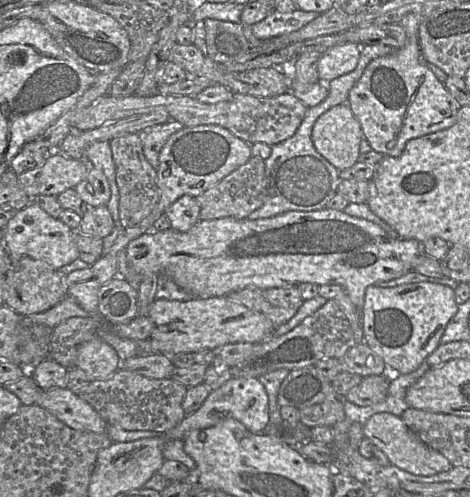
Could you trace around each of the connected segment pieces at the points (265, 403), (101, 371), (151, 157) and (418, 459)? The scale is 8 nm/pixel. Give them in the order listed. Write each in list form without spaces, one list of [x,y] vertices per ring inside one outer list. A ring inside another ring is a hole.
[[[233,378],[212,390],[201,407],[181,421],[181,427],[190,425],[184,432],[187,435],[192,430],[208,428],[228,418],[238,420],[252,433],[264,433],[269,423],[269,399],[264,385],[258,378]]]
[[[98,336],[82,343],[77,351],[76,366],[84,371],[89,382],[110,378],[121,362],[115,349]]]
[[[175,120],[148,127],[139,132],[143,154],[151,166],[156,170],[159,166],[159,154],[171,135],[185,126]]]
[[[377,413],[363,425],[364,437],[370,439],[389,459],[391,465],[409,473],[430,476],[450,470],[449,460],[436,450],[423,443],[401,420],[391,413]]]

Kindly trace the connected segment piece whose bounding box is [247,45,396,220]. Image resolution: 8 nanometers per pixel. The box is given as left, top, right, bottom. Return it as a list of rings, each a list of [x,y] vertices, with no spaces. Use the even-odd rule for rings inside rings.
[[[386,45],[361,46],[360,58],[356,68],[328,83],[328,95],[318,105],[309,107],[295,134],[289,139],[271,146],[271,155],[264,160],[266,175],[266,198],[263,205],[252,212],[248,220],[274,217],[289,211],[315,211],[326,207],[338,193],[342,180],[339,170],[325,159],[314,147],[312,130],[316,120],[331,108],[347,104],[350,90],[363,75],[366,67],[373,60],[390,55],[396,50]]]

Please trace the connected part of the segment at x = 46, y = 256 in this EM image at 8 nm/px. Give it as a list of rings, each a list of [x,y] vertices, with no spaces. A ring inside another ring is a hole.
[[[32,202],[16,212],[3,232],[4,245],[12,261],[28,257],[46,262],[59,270],[79,258],[79,252],[74,241],[75,232],[60,219],[49,216]]]

